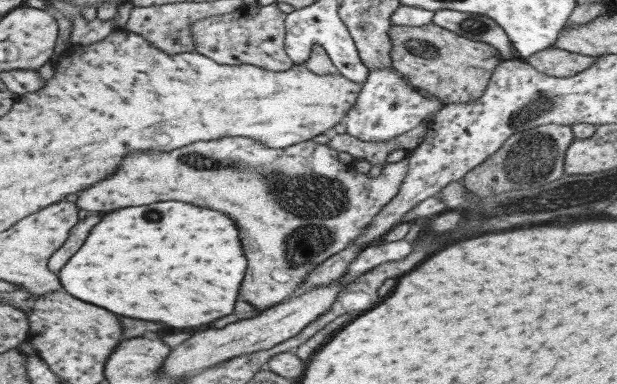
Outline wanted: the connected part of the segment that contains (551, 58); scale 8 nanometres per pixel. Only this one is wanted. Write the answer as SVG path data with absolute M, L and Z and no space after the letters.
M547 47L529 55L525 61L537 72L551 77L571 77L589 65L593 65L595 58L571 53L555 47Z

